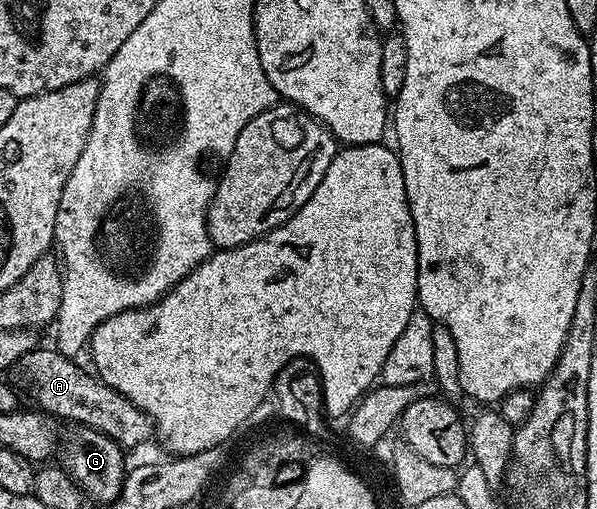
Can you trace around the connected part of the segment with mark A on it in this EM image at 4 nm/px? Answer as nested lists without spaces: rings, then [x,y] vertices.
[[[50,346],[42,347],[25,353],[25,357],[21,357],[17,364],[19,379],[31,390],[35,398],[34,406],[38,410],[47,412],[56,420],[68,419],[71,425],[93,429],[124,449],[139,447],[147,438],[152,438],[151,418],[137,409],[133,401],[102,383],[86,366],[78,367],[72,356],[62,355]]]

